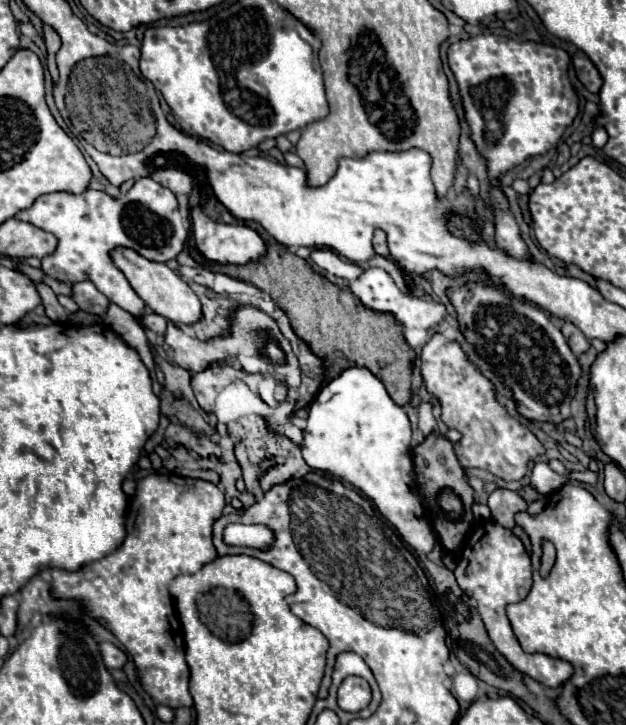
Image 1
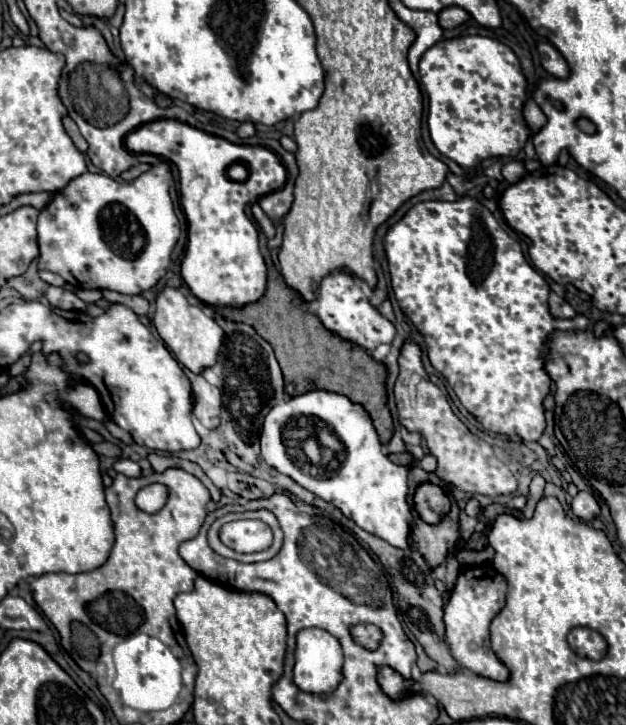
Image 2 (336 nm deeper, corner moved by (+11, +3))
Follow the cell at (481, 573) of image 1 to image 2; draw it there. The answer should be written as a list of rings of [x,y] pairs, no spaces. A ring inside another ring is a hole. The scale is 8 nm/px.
[[[461,573],[451,591],[449,603],[445,605],[445,619],[443,619],[445,621],[445,643],[449,645],[453,659],[461,667],[481,677],[493,679],[493,681],[509,679],[509,669],[495,657],[489,645],[489,623],[503,609],[505,593],[507,593],[507,581],[499,573],[493,573],[493,579],[469,577],[467,573]]]

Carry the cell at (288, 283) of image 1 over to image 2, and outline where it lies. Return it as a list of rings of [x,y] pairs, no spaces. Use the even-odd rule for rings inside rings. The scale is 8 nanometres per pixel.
[[[269,265],[269,281],[265,295],[257,303],[245,305],[241,309],[219,309],[219,315],[227,321],[241,321],[251,325],[273,347],[285,383],[295,389],[295,395],[301,393],[301,387],[305,391],[307,387],[313,387],[349,397],[349,401],[359,403],[369,413],[377,429],[379,441],[383,445],[389,443],[393,435],[393,419],[385,395],[385,377],[387,377],[385,365],[377,363],[361,347],[343,341],[331,331],[327,331],[315,315],[307,313],[307,303],[301,299],[299,293],[291,291],[283,283],[279,271],[273,265]],[[245,311],[265,311],[265,313],[245,313]]]

